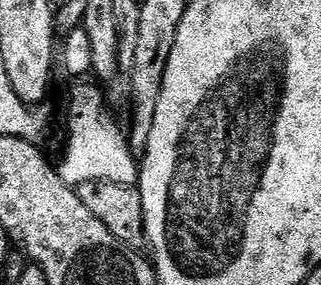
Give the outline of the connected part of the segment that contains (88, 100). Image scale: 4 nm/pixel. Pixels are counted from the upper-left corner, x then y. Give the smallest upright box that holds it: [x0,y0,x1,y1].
[56,83,139,186]

